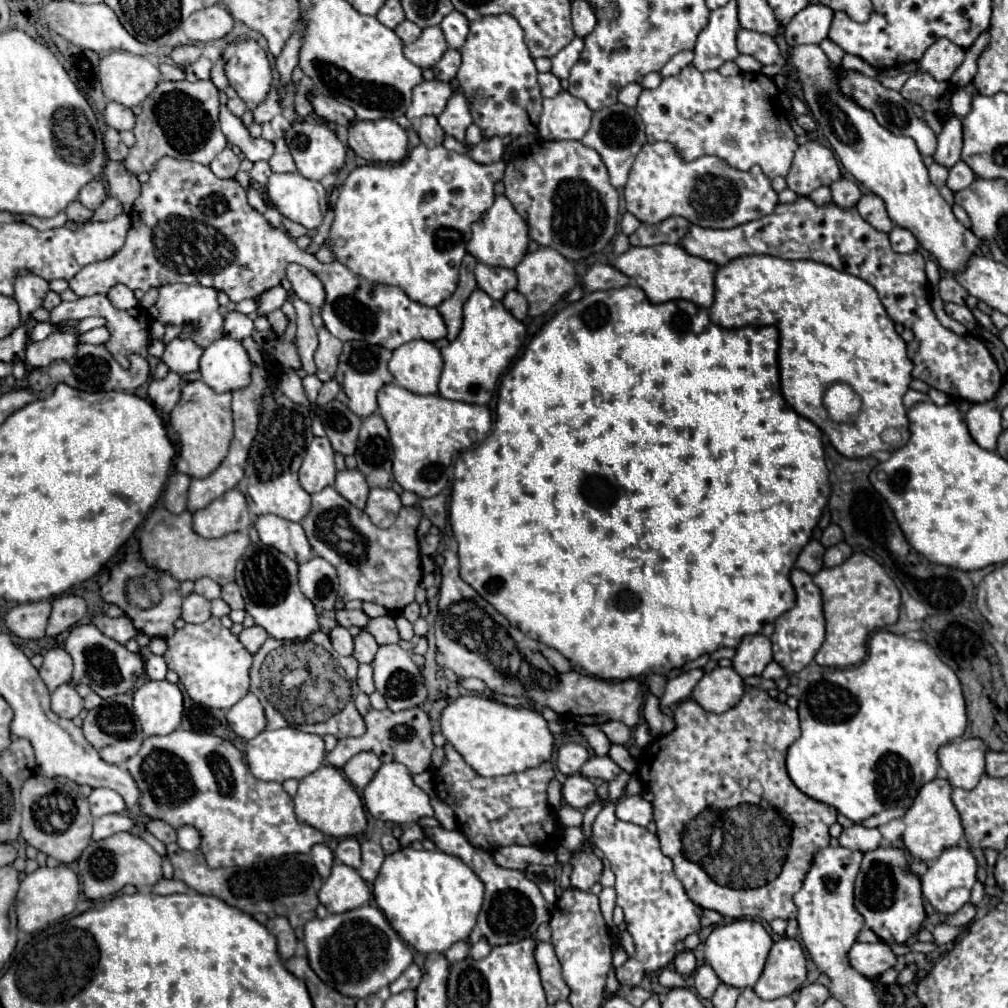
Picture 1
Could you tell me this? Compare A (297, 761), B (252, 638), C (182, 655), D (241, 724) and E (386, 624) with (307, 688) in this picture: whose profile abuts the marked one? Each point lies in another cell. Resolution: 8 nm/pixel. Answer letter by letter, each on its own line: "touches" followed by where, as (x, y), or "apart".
A: touches (295, 728)
B: touches (260, 646)
C: touches (249, 673)
D: touches (262, 707)
E: apart

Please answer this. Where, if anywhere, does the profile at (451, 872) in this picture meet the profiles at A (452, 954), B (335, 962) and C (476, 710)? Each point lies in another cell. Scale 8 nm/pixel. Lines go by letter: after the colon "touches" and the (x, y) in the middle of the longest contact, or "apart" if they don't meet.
A: touches (455, 943)
B: touches (391, 925)
C: apart

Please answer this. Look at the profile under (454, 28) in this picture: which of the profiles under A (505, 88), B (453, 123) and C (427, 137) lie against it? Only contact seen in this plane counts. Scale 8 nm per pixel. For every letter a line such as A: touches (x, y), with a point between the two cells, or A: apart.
A: touches (466, 36)
B: apart
C: apart

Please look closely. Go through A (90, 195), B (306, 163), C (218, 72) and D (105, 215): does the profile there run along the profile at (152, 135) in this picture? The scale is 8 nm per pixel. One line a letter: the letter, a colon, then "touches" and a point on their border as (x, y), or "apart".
A: apart
B: apart
C: touches (215, 85)
D: apart

